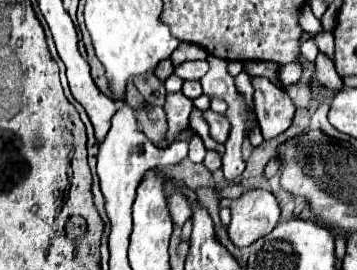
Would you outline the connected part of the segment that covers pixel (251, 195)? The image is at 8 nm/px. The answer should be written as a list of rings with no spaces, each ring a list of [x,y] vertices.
[[[249,190],[237,200],[222,198],[220,207],[231,209],[233,226],[229,224],[229,238],[239,248],[267,236],[277,226],[281,214],[275,196],[267,190]]]

